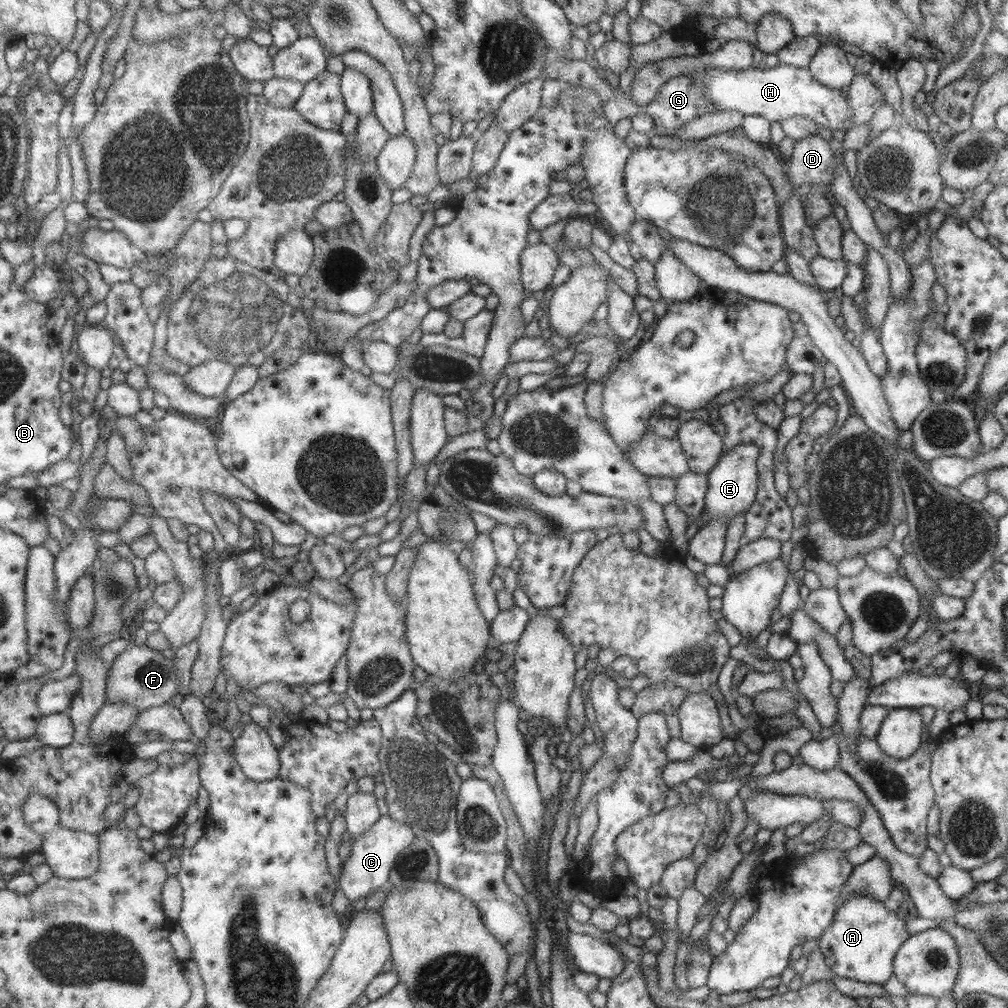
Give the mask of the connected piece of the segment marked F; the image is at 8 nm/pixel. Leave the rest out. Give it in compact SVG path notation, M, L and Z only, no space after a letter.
M131 643L129 648L119 655L119 658L110 668L108 678L108 700L107 704L119 701L135 705L142 711L151 707L169 704L177 694L180 694L180 676L174 659L163 656L157 649L148 644L137 646Z

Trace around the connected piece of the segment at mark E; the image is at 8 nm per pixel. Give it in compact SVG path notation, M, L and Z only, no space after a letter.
M737 443L732 449L720 454L719 462L707 473L707 490L705 493L704 510L709 521L716 521L721 517L726 526L737 513L746 511L754 501L758 486L757 457L759 448L753 443Z

